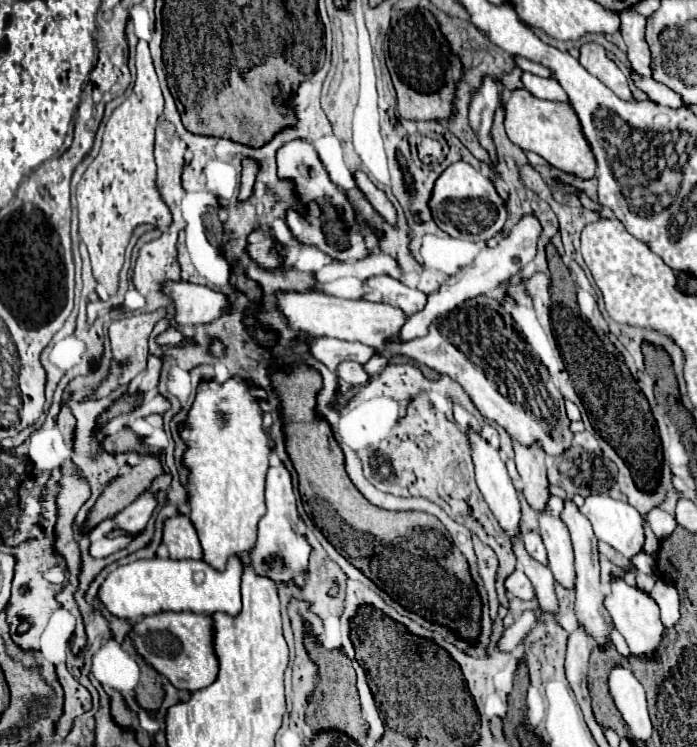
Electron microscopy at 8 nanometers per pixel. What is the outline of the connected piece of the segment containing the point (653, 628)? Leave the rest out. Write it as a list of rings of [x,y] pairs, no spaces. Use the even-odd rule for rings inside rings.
[[[618,579],[612,583],[612,593],[604,599],[604,605],[606,605],[608,613],[612,615],[616,629],[626,639],[630,653],[640,657],[642,661],[654,661],[658,657],[658,649],[662,645],[662,635],[664,635],[664,625],[660,621],[660,609],[656,605],[656,601],[648,593],[634,589],[630,585],[626,585],[622,579]]]

